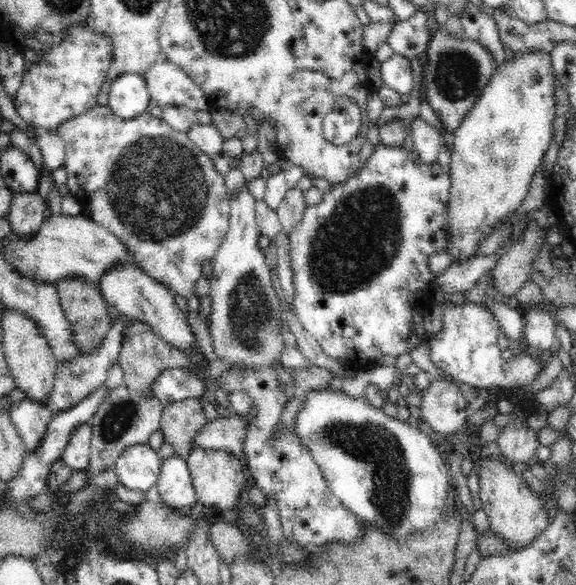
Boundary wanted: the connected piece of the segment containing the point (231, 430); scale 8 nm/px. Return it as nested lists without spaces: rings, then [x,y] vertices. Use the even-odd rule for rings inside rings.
[[[241,414],[220,416],[215,421],[206,423],[194,437],[190,448],[200,446],[204,449],[224,450],[241,456],[248,429],[250,429],[248,422]]]

